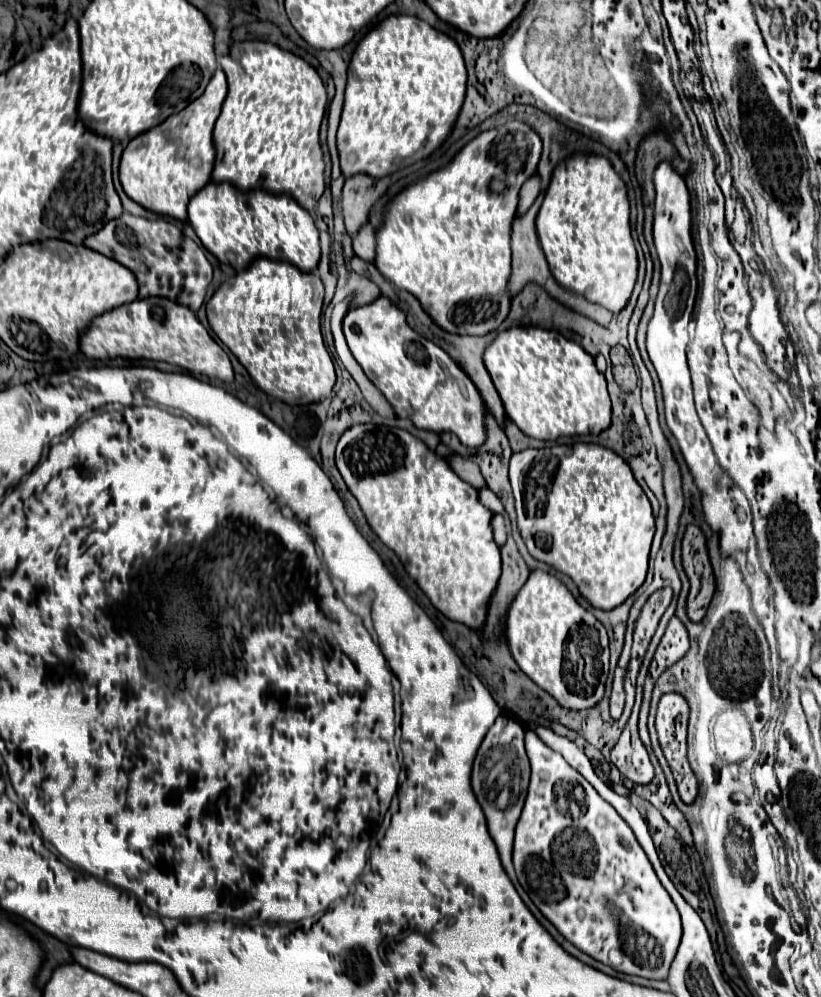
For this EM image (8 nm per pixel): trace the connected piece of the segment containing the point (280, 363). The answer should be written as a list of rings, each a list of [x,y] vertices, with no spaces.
[[[259,257],[245,271],[237,273],[229,289],[217,289],[207,303],[207,319],[213,333],[227,345],[227,349],[247,369],[251,379],[271,397],[281,399],[287,405],[309,405],[331,395],[337,381],[333,359],[323,343],[321,335],[321,311],[323,311],[323,283],[315,273],[301,273],[297,267],[285,261],[269,261]]]

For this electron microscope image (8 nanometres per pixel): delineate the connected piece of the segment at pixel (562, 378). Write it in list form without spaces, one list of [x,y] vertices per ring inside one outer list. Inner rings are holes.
[[[513,327],[499,333],[485,349],[485,367],[499,391],[507,417],[533,439],[553,441],[563,435],[597,435],[611,425],[611,399],[605,375],[597,371],[595,359],[583,347],[565,339],[557,331],[541,327]]]

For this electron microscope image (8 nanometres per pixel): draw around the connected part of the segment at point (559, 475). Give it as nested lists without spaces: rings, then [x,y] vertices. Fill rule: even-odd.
[[[573,443],[573,445],[555,445],[555,447],[543,447],[543,449],[525,449],[519,453],[513,453],[511,457],[511,467],[509,467],[509,479],[513,485],[513,495],[515,495],[515,509],[517,509],[517,525],[519,525],[519,533],[529,549],[529,553],[547,563],[549,567],[569,575],[573,579],[573,583],[579,587],[579,593],[597,609],[615,609],[617,605],[621,605],[629,595],[633,595],[645,581],[647,577],[647,569],[649,569],[649,551],[651,551],[651,543],[653,543],[653,535],[655,535],[655,517],[653,517],[653,509],[651,503],[647,499],[647,495],[643,493],[641,485],[635,481],[629,465],[623,461],[623,457],[619,457],[617,453],[613,453],[611,449],[597,445],[597,443]],[[545,537],[551,537],[551,547],[547,551],[545,547]]]

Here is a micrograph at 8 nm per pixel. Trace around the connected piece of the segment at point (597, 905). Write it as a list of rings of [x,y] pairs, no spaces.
[[[534,730],[525,731],[524,742],[531,776],[525,811],[515,833],[513,863],[519,883],[557,931],[583,953],[609,965],[609,951],[619,947],[625,955],[619,971],[667,979],[675,959],[667,953],[677,953],[683,935],[681,915],[631,827]]]

